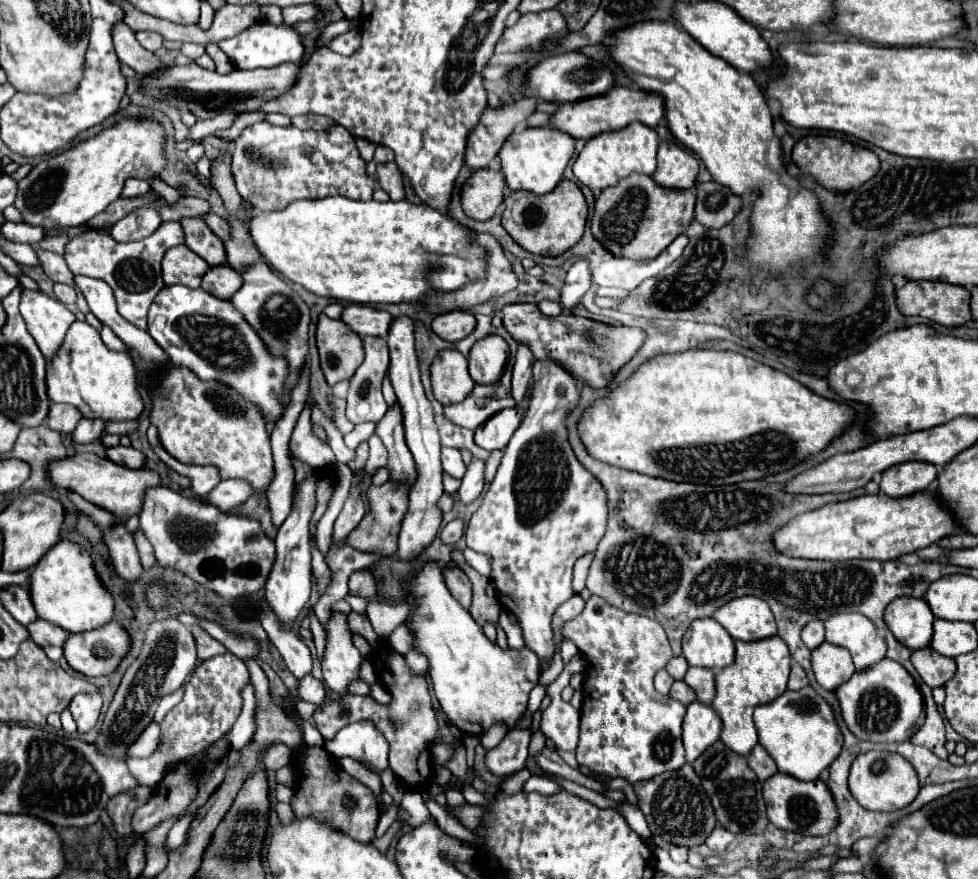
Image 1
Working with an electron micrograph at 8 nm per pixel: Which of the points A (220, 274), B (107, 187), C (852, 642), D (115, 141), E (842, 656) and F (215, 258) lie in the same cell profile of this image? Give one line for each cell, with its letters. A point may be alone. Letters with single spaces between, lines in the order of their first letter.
A
B D
C
E
F

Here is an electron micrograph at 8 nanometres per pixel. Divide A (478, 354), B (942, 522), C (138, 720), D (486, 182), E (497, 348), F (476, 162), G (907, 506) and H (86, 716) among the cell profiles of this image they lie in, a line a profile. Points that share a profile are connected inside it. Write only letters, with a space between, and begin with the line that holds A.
A E
B G
C
D
F
H

